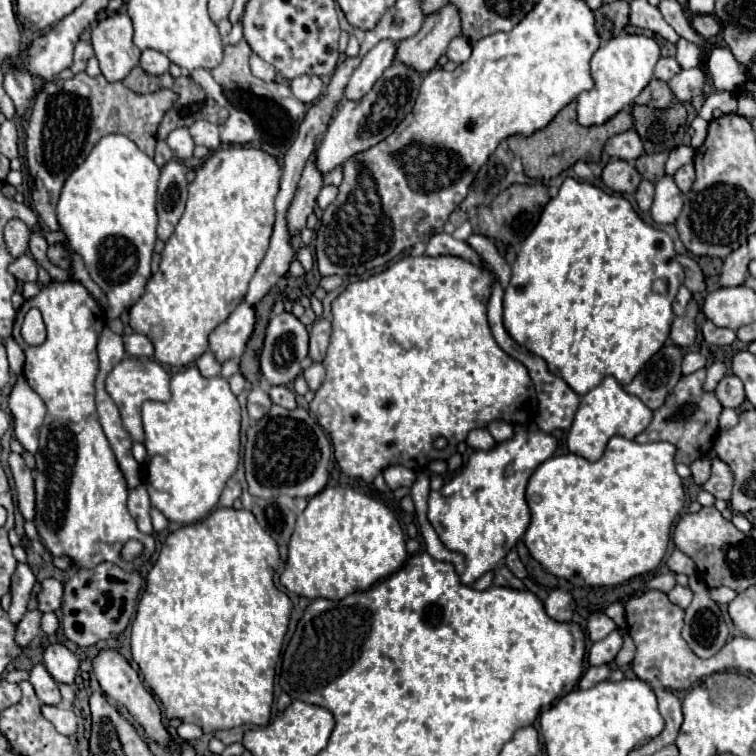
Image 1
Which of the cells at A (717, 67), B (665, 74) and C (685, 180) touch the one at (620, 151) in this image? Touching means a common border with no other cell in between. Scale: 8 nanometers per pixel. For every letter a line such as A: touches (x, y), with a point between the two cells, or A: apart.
A: apart
B: apart
C: apart

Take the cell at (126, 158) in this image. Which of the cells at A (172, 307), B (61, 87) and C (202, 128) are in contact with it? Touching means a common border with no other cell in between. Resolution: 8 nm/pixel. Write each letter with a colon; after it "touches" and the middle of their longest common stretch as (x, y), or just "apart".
A: touches (143, 292)
B: touches (86, 157)
C: apart

